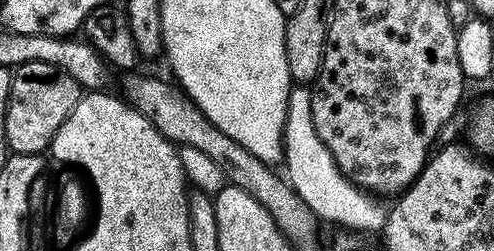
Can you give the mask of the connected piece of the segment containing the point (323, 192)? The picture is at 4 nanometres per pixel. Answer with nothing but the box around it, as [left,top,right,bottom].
[283,86,387,232]

